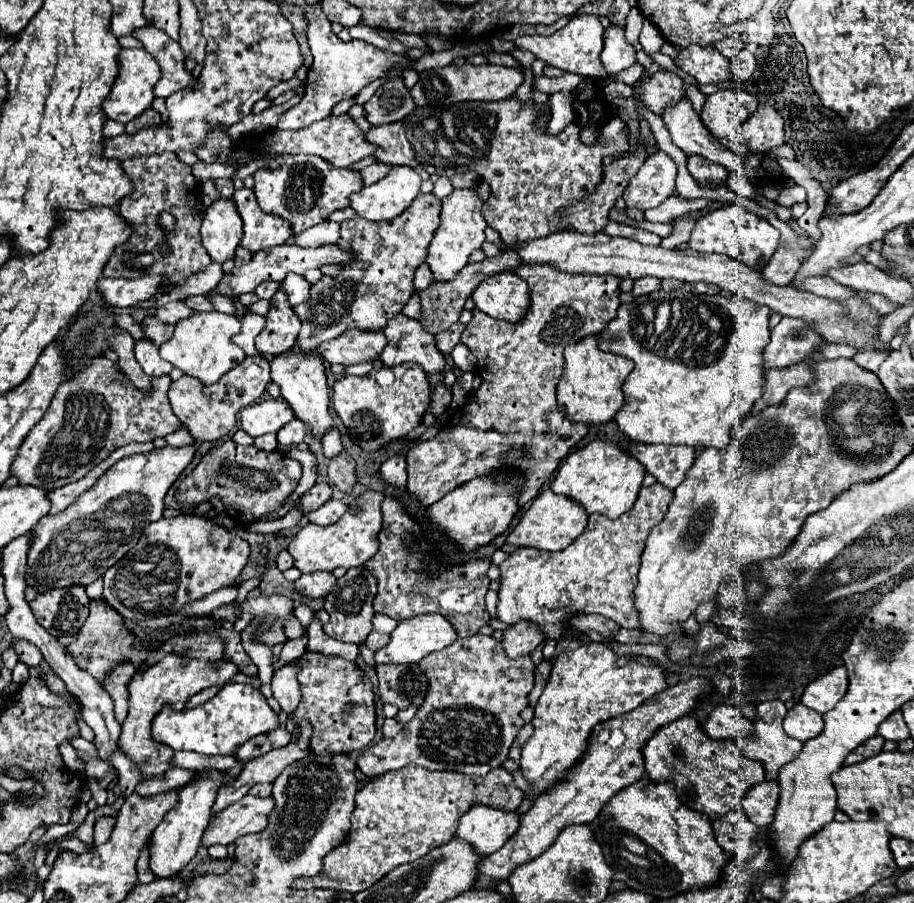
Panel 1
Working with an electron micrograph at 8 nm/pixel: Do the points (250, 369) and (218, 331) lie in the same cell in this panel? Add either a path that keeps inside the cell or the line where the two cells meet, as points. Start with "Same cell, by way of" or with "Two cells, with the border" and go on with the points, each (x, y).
Two cells, with the border (184, 375), (199, 379), (205, 386), (213, 385), (228, 371), (234, 370), (234, 367), (241, 365), (247, 356)

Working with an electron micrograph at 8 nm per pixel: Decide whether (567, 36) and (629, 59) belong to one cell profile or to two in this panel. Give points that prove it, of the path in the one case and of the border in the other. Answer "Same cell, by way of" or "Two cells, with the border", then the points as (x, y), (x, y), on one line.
Two cells, with the border (606, 30), (600, 59), (609, 76)

